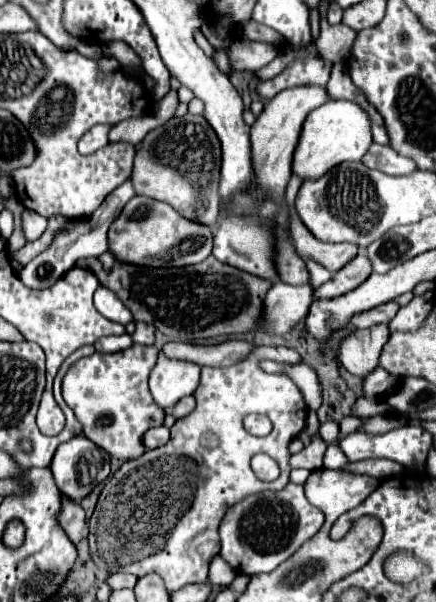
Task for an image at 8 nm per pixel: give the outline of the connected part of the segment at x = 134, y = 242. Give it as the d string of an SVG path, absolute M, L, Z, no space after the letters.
M133 197L127 207L119 213L111 225L109 251L121 263L141 265L141 267L183 267L195 265L209 257L211 253L211 231L199 223L191 223L177 215L177 211L161 201L147 197Z

